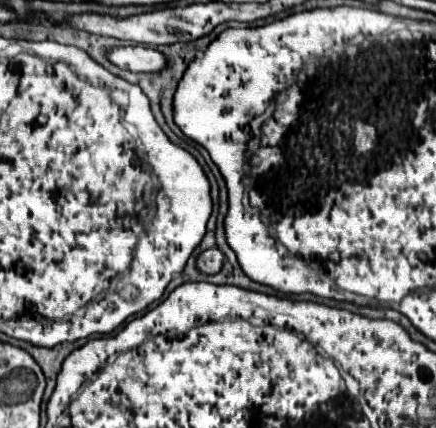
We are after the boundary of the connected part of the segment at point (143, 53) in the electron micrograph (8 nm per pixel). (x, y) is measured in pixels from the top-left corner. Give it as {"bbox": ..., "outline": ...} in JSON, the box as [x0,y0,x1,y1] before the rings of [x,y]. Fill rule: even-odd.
{"bbox":[107,45,165,71],"outline":[[[127,45],[127,47],[111,47],[107,49],[107,59],[129,71],[159,71],[165,67],[165,57],[157,49],[149,49],[143,45]]]}

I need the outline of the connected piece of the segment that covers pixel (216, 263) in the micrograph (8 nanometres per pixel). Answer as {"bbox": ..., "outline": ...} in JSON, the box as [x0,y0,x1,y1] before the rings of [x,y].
{"bbox":[197,249,223,275],"outline":[[[207,249],[197,257],[197,269],[205,275],[215,275],[223,265],[223,253],[219,249]]]}

